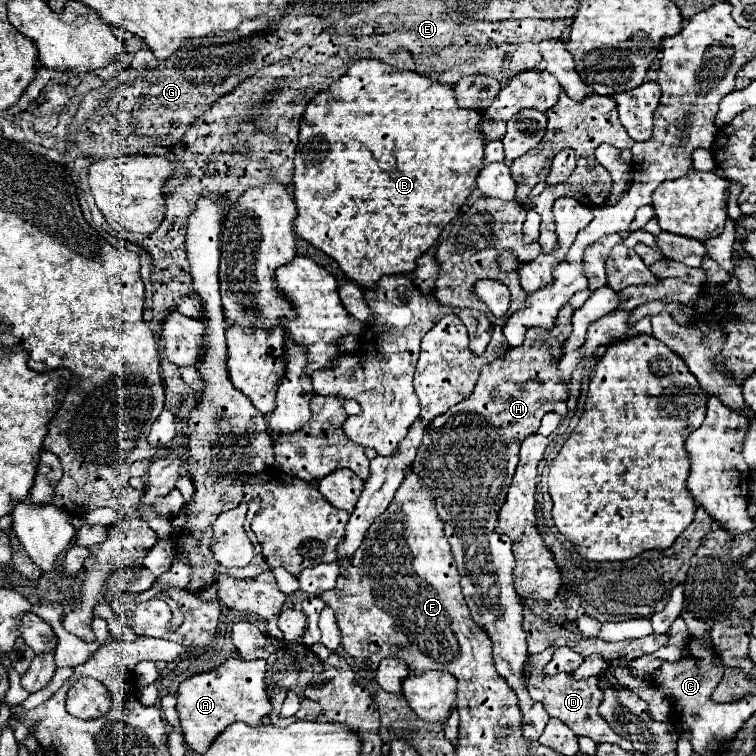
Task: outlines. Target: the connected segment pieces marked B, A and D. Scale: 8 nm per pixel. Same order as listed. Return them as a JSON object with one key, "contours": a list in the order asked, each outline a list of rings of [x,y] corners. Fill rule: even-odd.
{"contours":[[[[359,60],[355,62],[345,76],[341,76],[337,82],[329,86],[329,90],[321,92],[321,96],[315,96],[301,118],[301,130],[299,130],[299,146],[295,156],[295,206],[297,206],[297,218],[293,222],[295,234],[327,256],[331,256],[345,276],[355,280],[363,288],[375,288],[381,276],[385,274],[407,274],[415,270],[415,260],[423,252],[427,252],[443,232],[443,228],[457,218],[459,208],[465,204],[465,200],[471,194],[471,186],[475,184],[477,172],[483,168],[483,148],[485,140],[477,136],[477,124],[481,116],[473,110],[465,110],[457,106],[457,100],[453,96],[453,88],[433,82],[417,72],[403,72],[395,70],[393,66],[381,62],[381,60]]],[[[233,654],[211,672],[189,676],[177,688],[177,710],[185,736],[185,744],[195,752],[205,752],[213,738],[231,722],[259,724],[271,712],[269,696],[265,692],[265,660],[243,660]]],[[[551,644],[547,650],[543,650],[543,652],[539,652],[539,654],[529,655],[528,664],[531,666],[531,668],[529,668],[531,678],[529,678],[527,690],[529,690],[531,698],[533,698],[533,700],[539,700],[539,702],[545,706],[545,710],[547,710],[549,716],[557,716],[557,718],[559,718],[567,728],[571,728],[577,736],[589,736],[589,738],[591,738],[593,742],[597,742],[597,744],[601,744],[601,742],[619,744],[623,749],[628,749],[626,751],[632,750],[633,745],[631,744],[631,740],[627,740],[615,734],[612,729],[609,729],[609,724],[599,716],[597,704],[601,702],[601,688],[599,688],[595,676],[591,676],[591,678],[587,678],[587,680],[581,680],[581,682],[571,680],[569,674],[557,674],[557,676],[551,676],[551,678],[541,676],[543,666],[546,666],[549,660],[553,658],[555,650],[557,650],[557,646]]]]}

